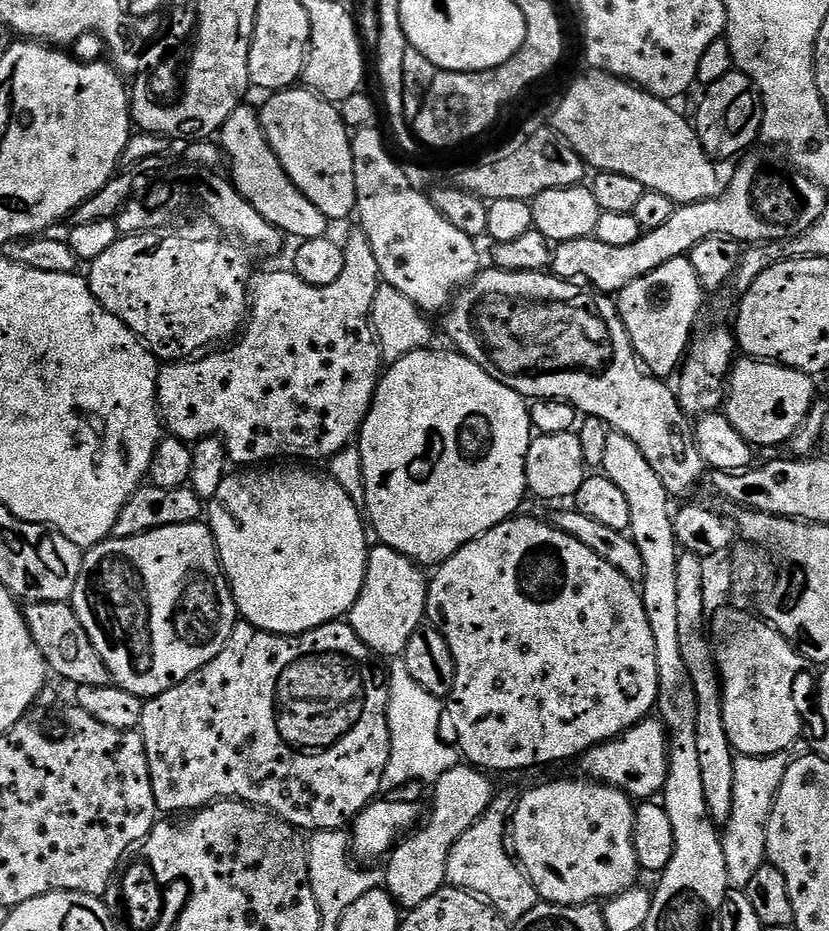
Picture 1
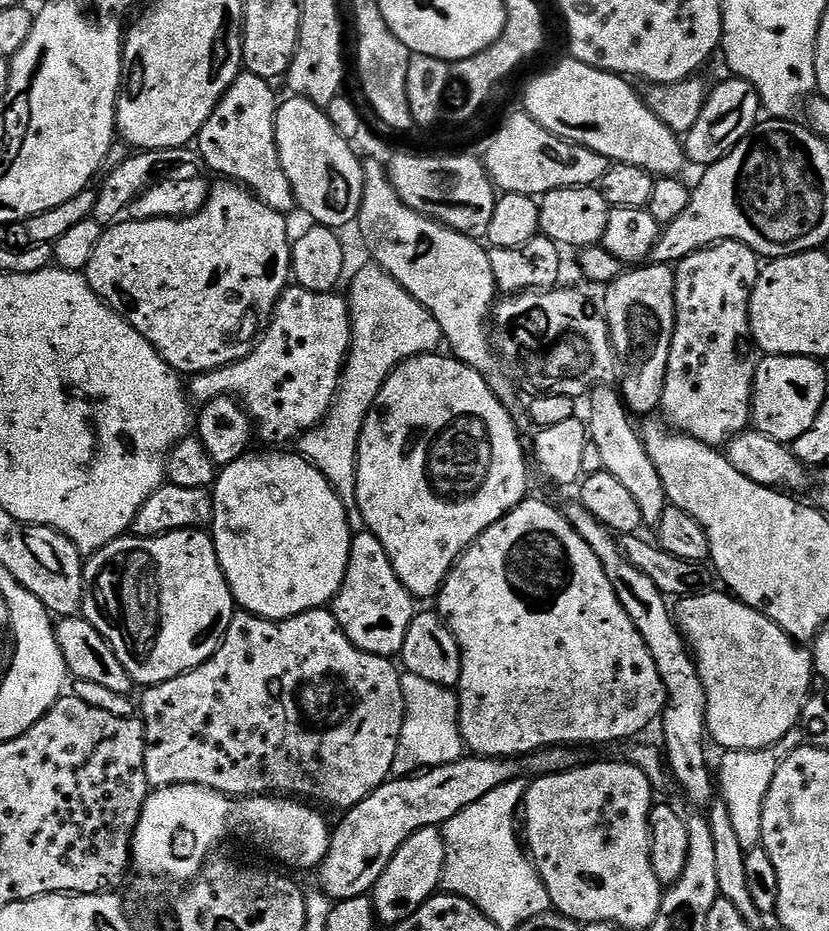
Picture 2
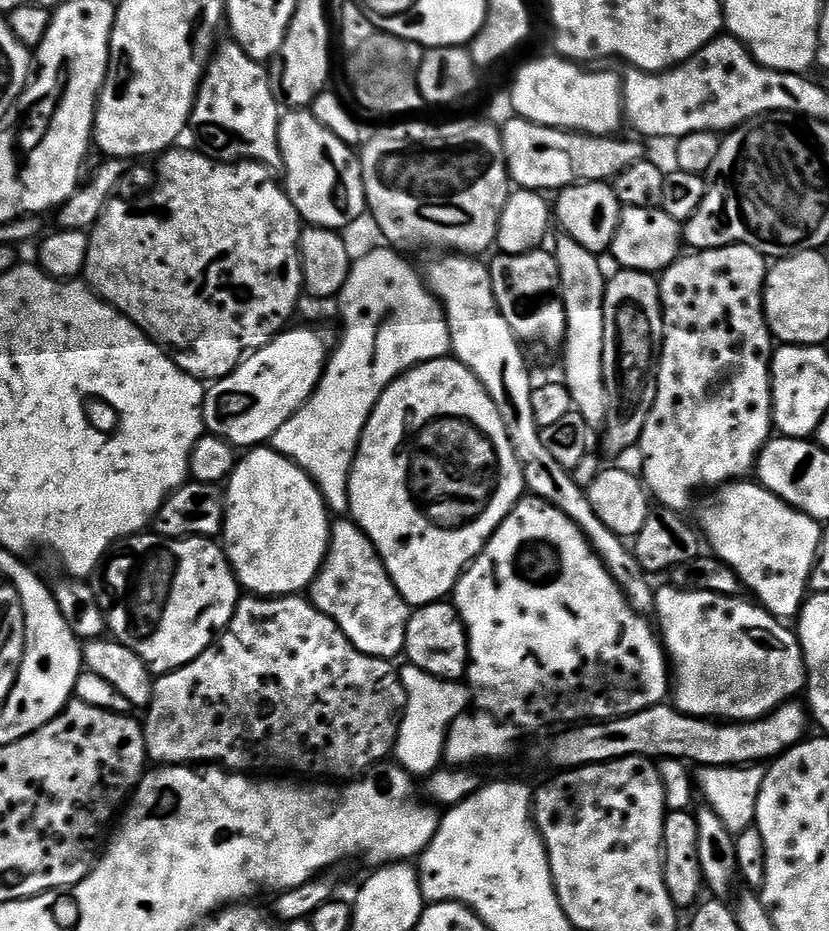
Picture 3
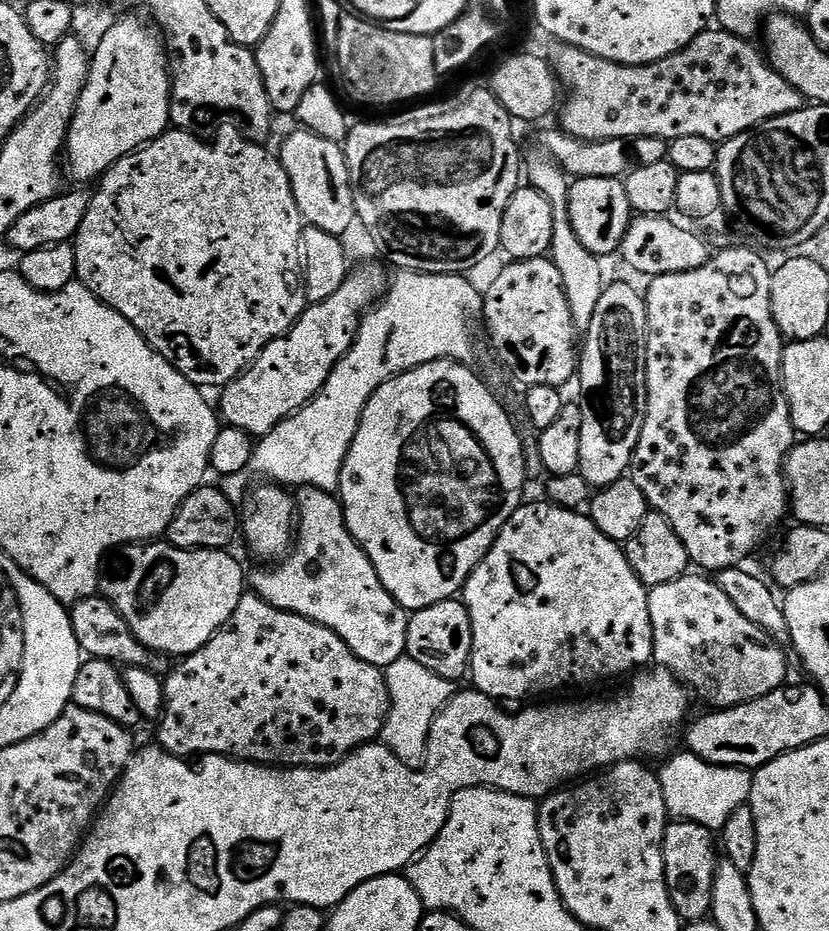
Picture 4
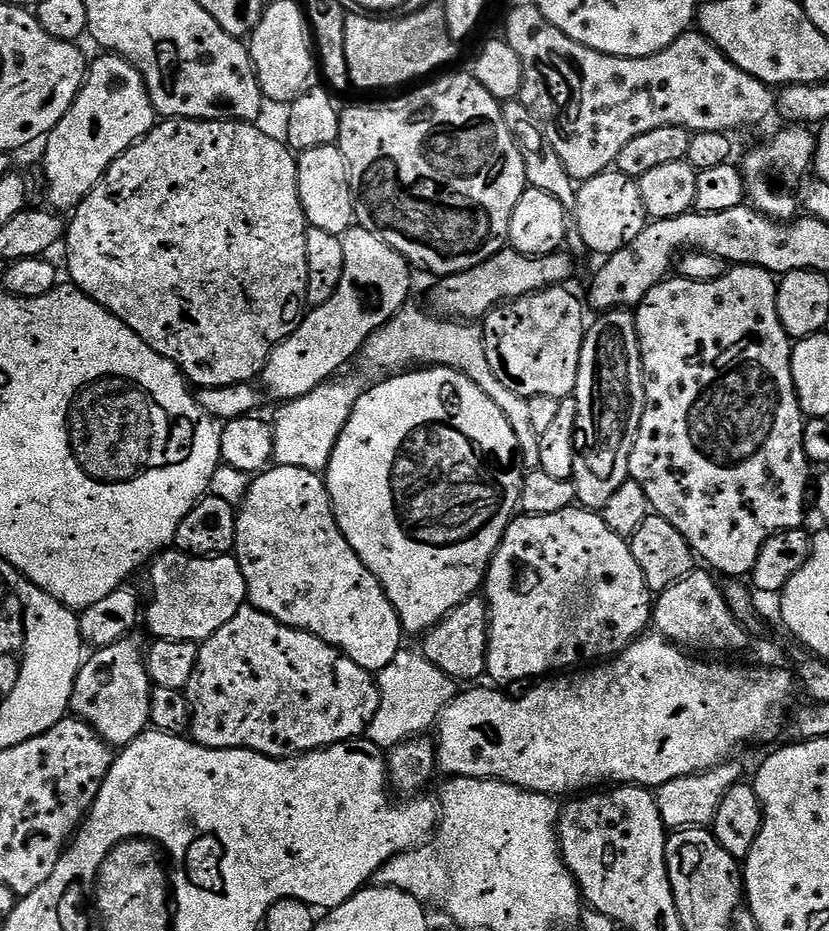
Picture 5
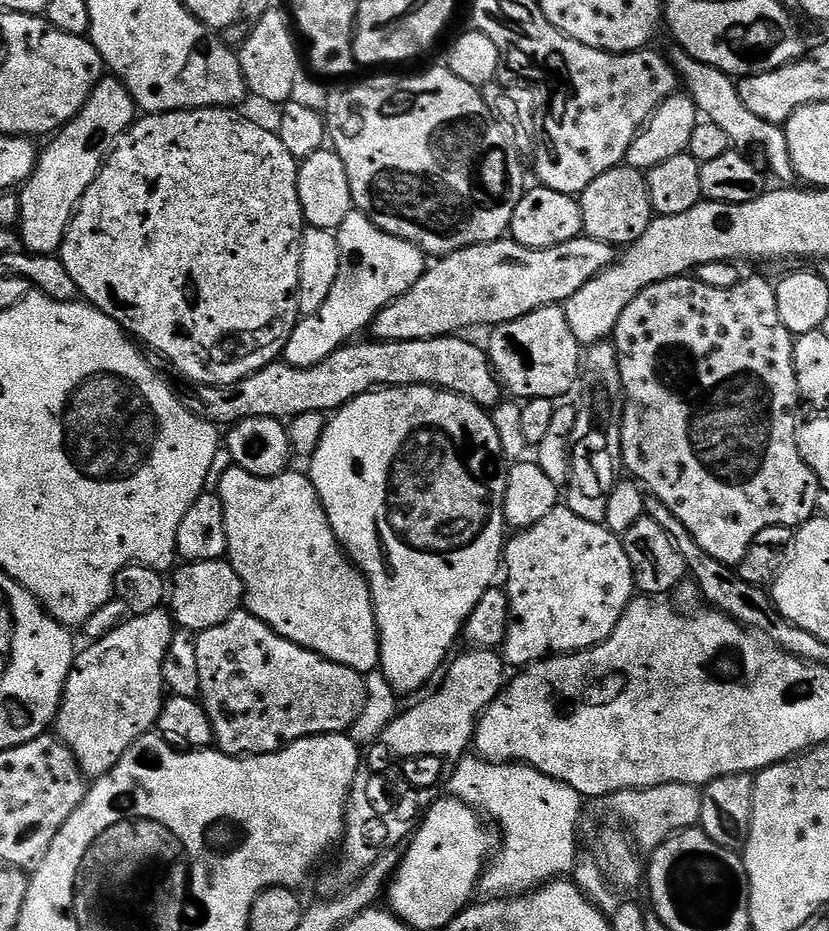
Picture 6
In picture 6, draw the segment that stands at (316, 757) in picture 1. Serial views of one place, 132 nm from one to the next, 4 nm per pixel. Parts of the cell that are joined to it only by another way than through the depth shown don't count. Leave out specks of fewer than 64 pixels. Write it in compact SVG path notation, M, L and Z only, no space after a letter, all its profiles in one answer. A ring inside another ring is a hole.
M247 610L230 614L226 622L196 636L199 699L212 723L214 744L227 756L266 756L311 736L347 733L366 706L365 673L342 666L282 638Z

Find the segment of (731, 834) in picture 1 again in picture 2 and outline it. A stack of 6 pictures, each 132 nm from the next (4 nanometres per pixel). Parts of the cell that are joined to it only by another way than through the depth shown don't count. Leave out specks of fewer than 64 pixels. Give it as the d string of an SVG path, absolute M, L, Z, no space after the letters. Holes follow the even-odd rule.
M795 727L788 731L786 738L782 738L769 748L741 752L725 751L721 755L724 757L720 760L720 772L718 768L718 792L729 811L738 840L746 850L761 847L762 806L766 802L766 794L770 794L770 782L774 782L774 774L781 762L795 748L801 747L805 740L805 733L799 727Z

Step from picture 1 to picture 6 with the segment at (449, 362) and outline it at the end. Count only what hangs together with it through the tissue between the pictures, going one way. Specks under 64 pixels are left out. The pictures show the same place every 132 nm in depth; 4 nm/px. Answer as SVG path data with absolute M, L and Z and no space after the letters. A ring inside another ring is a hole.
M416 384L412 388L377 388L331 413L310 464L310 479L318 490L318 498L330 518L330 526L339 538L341 548L368 579L376 625L380 631L379 671L383 672L397 694L416 692L436 671L439 673L445 667L449 659L448 651L455 646L456 640L458 644L461 639L464 623L470 618L474 606L478 606L482 594L486 594L486 590L497 583L496 575L502 572L502 557L506 547L504 495L508 489L509 465L502 454L502 442L498 442L498 430L494 430L492 417L474 402L453 392L429 388L426 384Z

